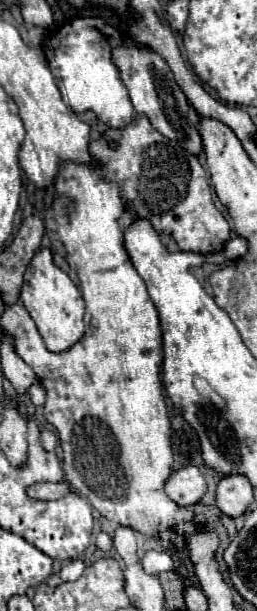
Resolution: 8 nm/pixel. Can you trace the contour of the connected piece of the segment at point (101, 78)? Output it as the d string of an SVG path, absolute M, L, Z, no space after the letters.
M89 16L75 18L73 22L61 26L57 34L49 40L49 66L65 104L69 104L77 114L93 110L109 128L127 126L135 114L127 90L119 78L119 70L111 62L111 48L121 44L121 38L121 32L105 24L101 18Z

